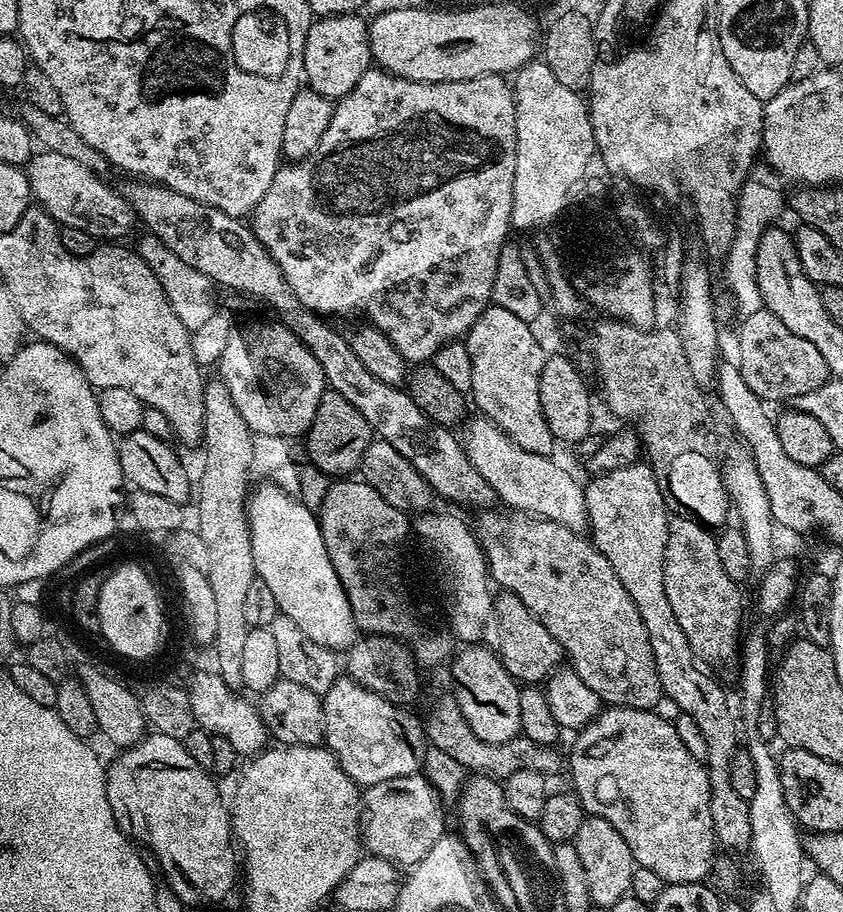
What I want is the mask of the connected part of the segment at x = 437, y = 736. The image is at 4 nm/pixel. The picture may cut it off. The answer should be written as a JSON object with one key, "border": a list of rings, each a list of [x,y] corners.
{"border":[[[455,695],[440,696],[432,704],[432,709],[422,720],[426,739],[429,745],[437,747],[443,753],[450,754],[451,758],[472,774],[490,776],[496,781],[503,782],[510,774],[518,774],[518,770],[534,770],[551,774],[560,764],[560,756],[552,746],[535,744],[523,734],[516,736],[510,742],[495,744],[494,742],[482,742],[474,730],[470,730],[470,722],[462,714]]]}

